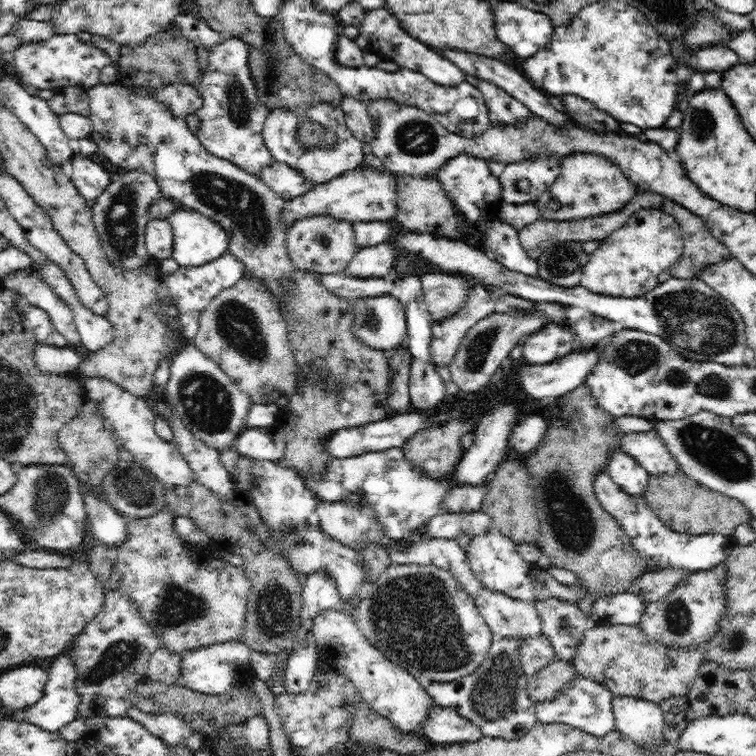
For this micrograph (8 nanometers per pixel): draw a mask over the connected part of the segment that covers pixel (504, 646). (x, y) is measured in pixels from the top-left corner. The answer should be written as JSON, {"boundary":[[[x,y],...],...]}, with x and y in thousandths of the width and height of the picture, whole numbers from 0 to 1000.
{"boundary":[[[653,843],[642,874],[624,892],[595,903],[562,907],[578,934],[606,942],[622,952],[636,972],[648,978],[685,979],[712,955],[709,930],[698,922],[698,894],[690,886],[685,857],[688,847]]]}

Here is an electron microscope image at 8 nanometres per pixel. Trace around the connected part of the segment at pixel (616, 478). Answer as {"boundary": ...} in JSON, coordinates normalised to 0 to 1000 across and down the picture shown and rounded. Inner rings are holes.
{"boundary":[[[823,595],[812,597],[810,599],[810,606],[804,611],[804,619],[802,619],[806,628],[810,631],[810,635],[820,643],[820,647],[824,651],[828,651],[833,655],[848,656],[852,661],[851,653],[854,653],[854,646],[857,631],[860,630],[858,624],[849,619],[841,608],[833,606],[833,602],[824,601]]]}

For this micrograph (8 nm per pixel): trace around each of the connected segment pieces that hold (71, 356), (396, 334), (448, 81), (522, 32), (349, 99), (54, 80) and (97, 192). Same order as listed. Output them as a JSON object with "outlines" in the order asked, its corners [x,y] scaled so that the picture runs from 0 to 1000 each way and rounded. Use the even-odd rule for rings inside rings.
{"outlines":[[[[53,452],[45,459],[45,470],[50,488],[63,496],[101,495],[108,479],[108,471],[93,460],[71,459]]],[[[519,390],[489,393],[489,394],[471,394],[464,397],[466,414],[468,414],[468,423],[466,423],[464,438],[466,442],[481,452],[485,458],[497,463],[516,466],[526,458],[533,458],[534,448],[538,446],[538,426],[534,406],[532,401],[521,394]]],[[[511,9],[487,13],[479,22],[475,42],[479,50],[487,56],[480,69],[496,73],[504,78],[519,79],[528,90],[538,90],[548,95],[557,95],[569,106],[585,112],[603,112],[615,106],[615,95],[606,90],[598,81],[582,73],[582,69],[569,65],[565,58],[545,50],[530,34],[528,26],[521,22]]],[[[660,3],[652,19],[659,53],[684,75],[696,78],[730,53],[735,34],[714,16],[684,8],[681,3]]],[[[455,124],[450,142],[452,148],[458,148],[458,167],[460,167],[464,180],[480,189],[489,188],[495,169],[493,155],[485,147],[485,136],[470,131],[466,126]]],[[[71,45],[56,56],[30,57],[29,61],[17,66],[16,71],[19,71],[21,95],[28,98],[30,108],[46,114],[49,118],[73,118],[74,115],[93,114],[118,116],[127,114],[127,111],[132,110],[135,90],[147,83],[146,74],[142,70],[124,62],[124,60],[120,61],[114,56],[106,54],[106,50],[99,45]]],[[[106,202],[98,204],[98,212],[93,214],[89,226],[104,257],[108,258],[110,267],[120,276],[148,242],[148,231],[134,216],[127,216]]]]}

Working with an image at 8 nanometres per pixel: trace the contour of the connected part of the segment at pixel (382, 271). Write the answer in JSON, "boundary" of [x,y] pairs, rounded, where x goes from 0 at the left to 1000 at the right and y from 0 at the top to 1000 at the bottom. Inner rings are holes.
{"boundary":[[[515,320],[495,325],[474,328],[467,344],[460,348],[458,362],[466,368],[507,369],[519,354],[524,341],[524,331]]]}

